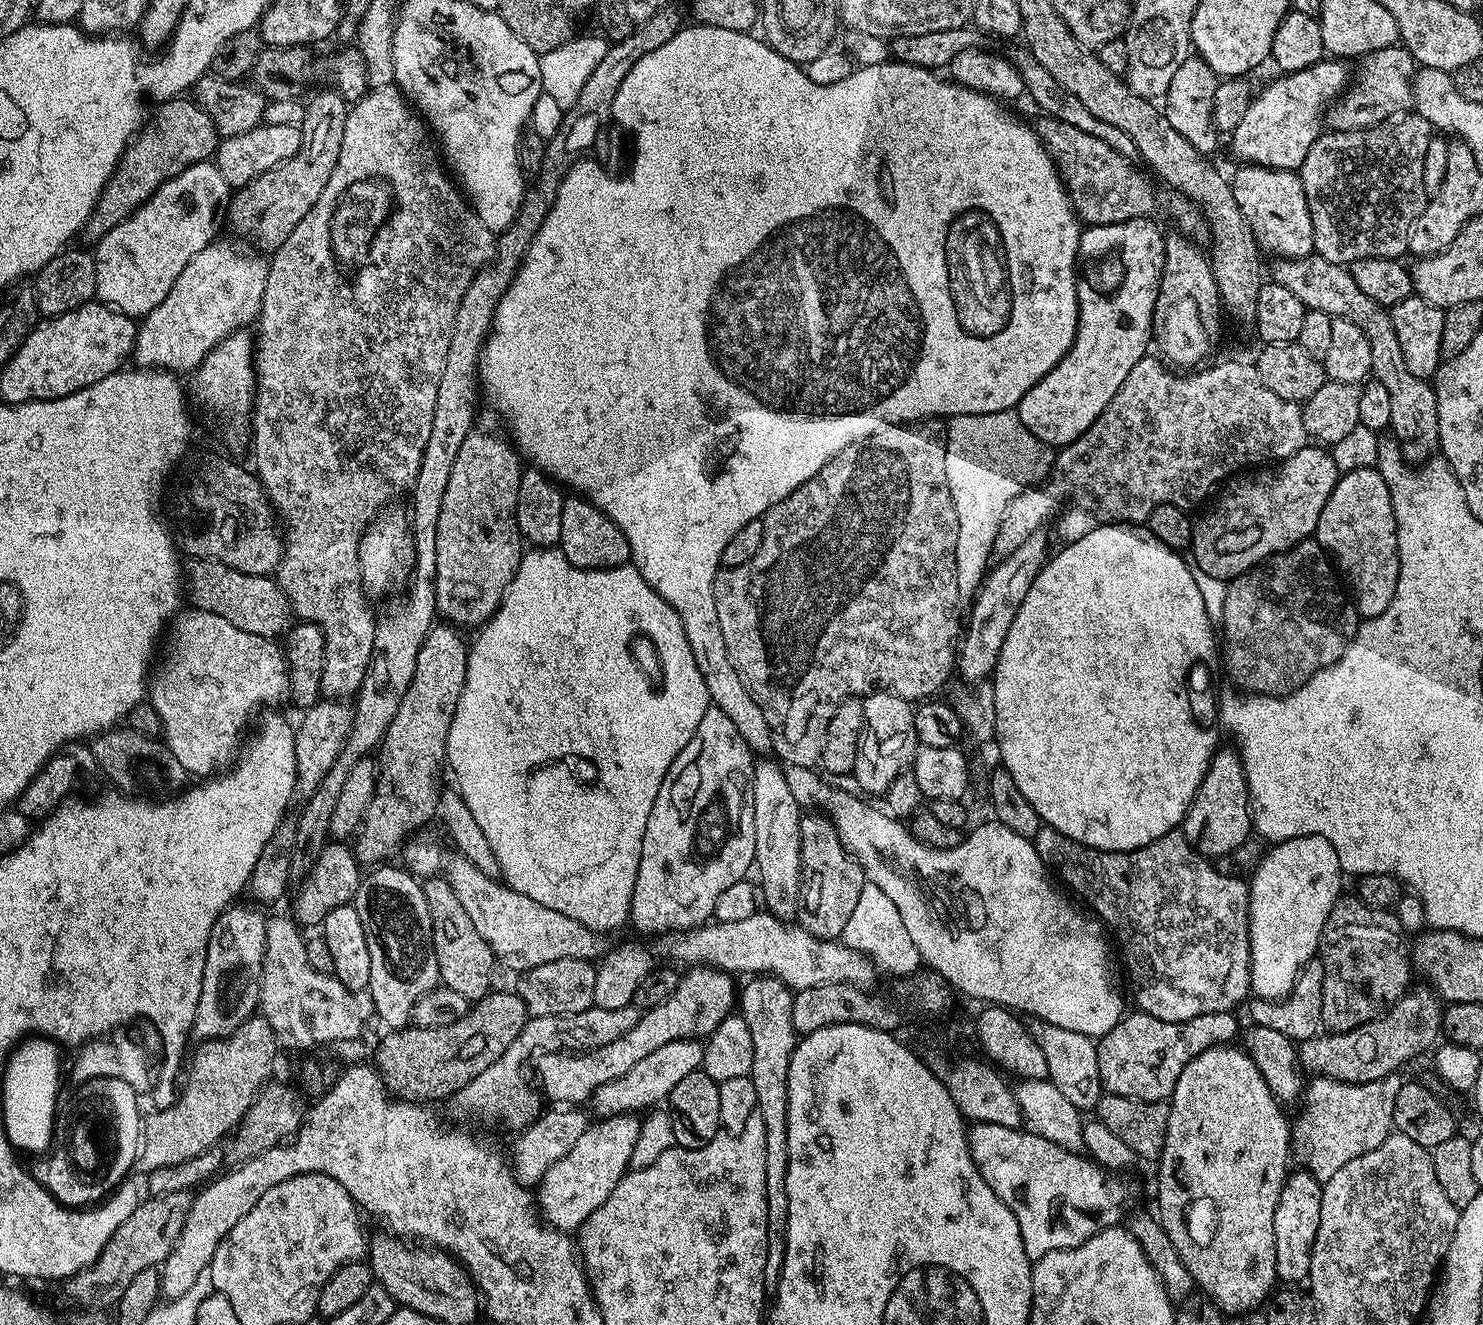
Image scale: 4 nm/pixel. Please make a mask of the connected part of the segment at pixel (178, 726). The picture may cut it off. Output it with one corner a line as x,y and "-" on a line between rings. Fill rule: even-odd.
198,607
189,609
181,611
167,629
162,644
164,661
155,665
150,676
150,703
160,719
162,740
170,754
193,777
208,778
233,763
248,715
285,699
288,663
275,639
246,634
226,618

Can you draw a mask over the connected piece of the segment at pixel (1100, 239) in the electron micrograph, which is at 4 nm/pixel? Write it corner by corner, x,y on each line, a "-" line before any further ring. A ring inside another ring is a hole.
1141,218
1138,220
1127,220
1121,224
1094,224
1085,227
1080,233
1078,275
1076,277
1076,297
1078,298
1076,337
1070,346
1070,350
1066,350
1066,354
1058,362
1058,366
1054,366
1054,370
1050,370
1050,374
1046,374
1038,383
1030,386
1030,390
1026,390
1026,394
1014,409
1016,415
1020,417
1022,426
1026,426
1026,430
1030,430
1030,434
1034,434
1034,438
1038,438
1040,443
1049,449
1059,450
1064,445
1074,442
1086,430
1090,430
1090,426
1098,418
1098,414
1102,414
1102,410
1106,410
1106,406
1110,406
1110,398
1114,398
1114,394
1118,394
1122,382
1126,382
1126,374
1130,374
1130,370
1134,370
1134,362
1138,362
1149,351
1148,339
1151,336
1153,339
1154,336
1154,317
1156,314
1156,304
1159,301
1159,286
1163,274
1164,262
1164,239
1166,237
1164,232
1160,233
1151,224
1152,222
1151,219

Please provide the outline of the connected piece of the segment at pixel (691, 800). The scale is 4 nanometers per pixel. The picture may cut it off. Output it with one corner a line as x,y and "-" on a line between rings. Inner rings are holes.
710,706
706,714
702,714
702,722
698,722
698,730
694,730
694,738
686,742
682,754
674,758
662,786
658,790
658,798
654,798
654,810
646,822
646,834
642,838
642,854
638,862
638,878
634,882
634,894
632,895
632,911
630,913
631,923
636,923
636,928
640,932
664,932
663,934
675,934
677,932
688,932
692,928
701,927
713,919
718,894
722,890
730,890
734,882
745,879
753,871
755,860
754,842
754,814
752,813
752,801
750,799
750,781
752,779
752,769
754,763
754,753
749,748
742,734
738,734
738,726
722,714
722,710
715,706

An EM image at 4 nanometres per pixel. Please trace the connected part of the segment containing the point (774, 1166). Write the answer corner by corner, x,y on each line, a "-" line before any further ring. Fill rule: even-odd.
756,974
738,992
738,1014
750,1030
754,1044
754,1058
750,1073
754,1082
756,1111
766,1126
766,1206
768,1207
768,1279
778,1282
776,1268
782,1270
784,1261
784,1221
788,1215
786,1202
786,1114
788,1113
788,1070
792,1051
797,1046
798,1034
792,1028
793,989
787,988
777,976

